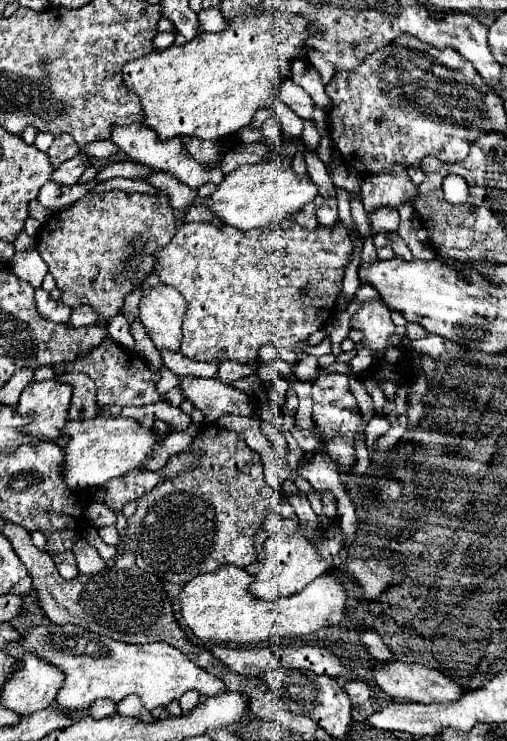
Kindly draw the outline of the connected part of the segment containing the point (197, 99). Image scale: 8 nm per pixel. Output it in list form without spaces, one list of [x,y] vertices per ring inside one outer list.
[[[256,9],[256,13],[240,13],[236,19],[228,21],[222,33],[204,33],[184,45],[172,45],[162,51],[152,51],[124,65],[124,83],[134,91],[144,109],[144,123],[152,127],[158,137],[198,137],[198,139],[220,139],[246,127],[254,113],[262,107],[272,107],[278,101],[276,83],[290,79],[290,63],[294,59],[304,59],[308,53],[304,31],[306,27],[318,27],[316,21],[302,15],[292,15],[290,19],[276,17],[274,11]]]

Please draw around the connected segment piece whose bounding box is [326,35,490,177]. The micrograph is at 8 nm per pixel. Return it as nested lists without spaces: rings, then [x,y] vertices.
[[[402,35],[384,49],[372,53],[356,69],[356,73],[336,73],[332,81],[326,85],[326,93],[332,101],[328,119],[332,141],[338,147],[344,165],[348,163],[350,169],[366,177],[378,173],[380,169],[390,169],[394,163],[400,163],[406,169],[420,167],[420,161],[426,155],[434,155],[444,163],[464,159],[464,147],[458,143],[452,149],[446,149],[446,143],[442,143],[440,149],[422,149],[422,135],[414,137],[420,141],[408,141],[408,129],[404,125],[396,125],[394,119],[394,111],[406,111],[406,115],[412,115],[410,111],[414,103],[410,103],[408,99],[422,99],[424,91],[436,91],[438,95],[444,93],[458,97],[460,93],[462,97],[486,97],[490,93],[482,77],[468,61],[452,57],[452,49],[440,51],[432,45],[422,43],[420,39]]]

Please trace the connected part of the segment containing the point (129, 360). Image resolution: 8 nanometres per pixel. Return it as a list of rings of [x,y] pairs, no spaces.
[[[104,337],[104,341],[96,347],[90,349],[88,355],[84,357],[76,357],[76,361],[64,365],[64,371],[82,371],[86,375],[90,375],[96,383],[98,389],[98,405],[100,407],[108,407],[108,405],[154,405],[154,403],[164,403],[166,395],[160,395],[156,391],[154,379],[152,379],[152,371],[146,365],[146,361],[142,357],[138,357],[136,351],[132,349],[120,349],[122,345],[114,343],[110,337]]]

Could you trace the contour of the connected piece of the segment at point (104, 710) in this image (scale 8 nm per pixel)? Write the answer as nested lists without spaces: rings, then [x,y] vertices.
[[[100,699],[96,701],[96,705],[92,705],[92,709],[88,709],[90,717],[110,717],[116,715],[116,703],[108,701],[108,699]]]

